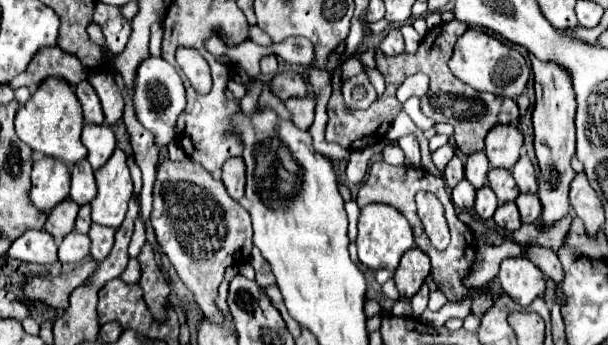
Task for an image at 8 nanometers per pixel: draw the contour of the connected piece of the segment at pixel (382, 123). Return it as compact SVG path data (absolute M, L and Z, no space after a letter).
M452 20L448 24L438 24L434 28L430 28L426 32L426 38L422 40L420 48L414 54L400 54L400 56L384 56L380 50L376 52L376 64L380 68L380 72L386 78L386 92L380 100L376 100L366 112L374 114L376 118L376 128L374 128L374 136L382 138L388 130L388 126L392 124L392 120L398 116L400 112L400 102L396 98L396 88L404 82L404 78L408 78L410 74L416 72L424 72L430 78L430 92L432 96L428 98L430 109L427 109L427 116L436 122L448 122L454 126L454 144L462 154L472 154L476 150L484 148L484 138L488 134L488 130L496 124L510 124L518 120L518 106L512 98L504 98L504 96L494 96L490 92L478 92L474 88L470 88L468 84L460 82L450 70L448 70L448 58L452 54L454 42L458 36L462 36L468 30L468 24Z

